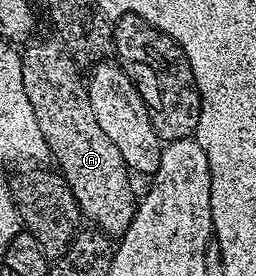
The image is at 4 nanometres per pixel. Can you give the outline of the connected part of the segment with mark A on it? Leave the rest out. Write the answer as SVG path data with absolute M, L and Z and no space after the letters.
M31 40L21 50L24 95L28 95L28 103L32 103L36 123L40 123L40 131L44 135L46 146L50 148L50 157L52 161L55 161L53 164L56 166L57 172L61 173L68 183L83 218L93 228L102 230L111 238L121 238L132 223L136 208L136 193L134 197L134 189L130 186L132 174L126 168L124 159L120 159L120 151L112 144L112 139L108 139L108 135L104 135L100 123L96 123L96 114L92 111L92 103L88 99L86 81L83 74L82 77L78 74L80 72L78 62L62 48L57 40L38 40Z

